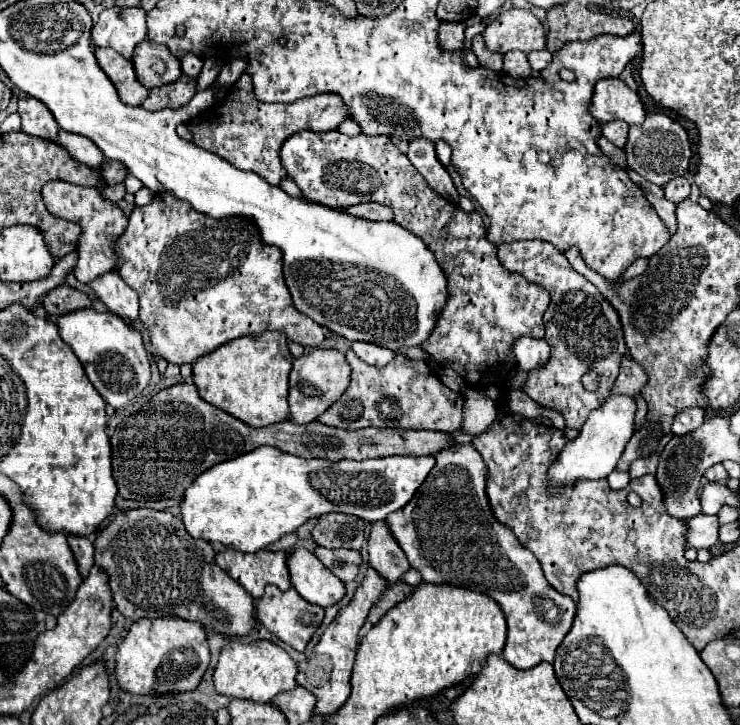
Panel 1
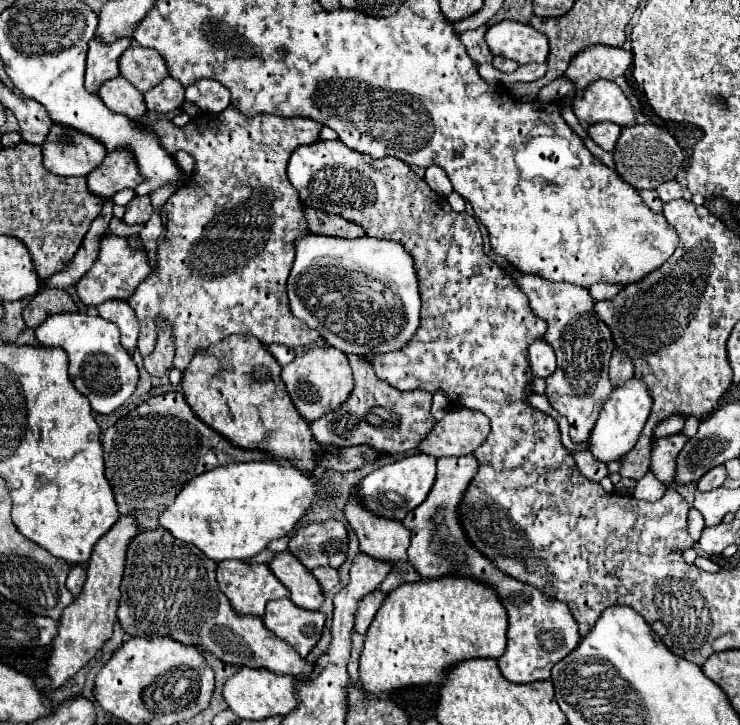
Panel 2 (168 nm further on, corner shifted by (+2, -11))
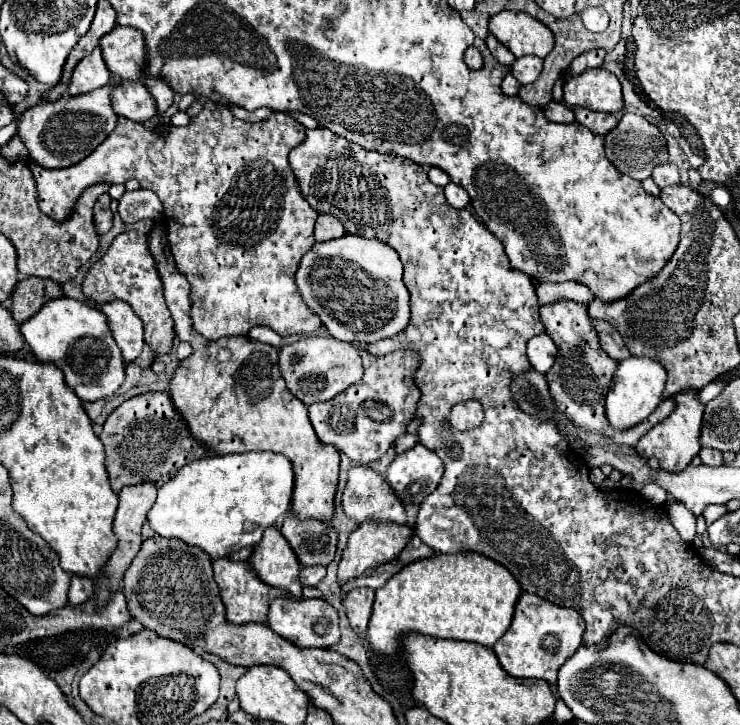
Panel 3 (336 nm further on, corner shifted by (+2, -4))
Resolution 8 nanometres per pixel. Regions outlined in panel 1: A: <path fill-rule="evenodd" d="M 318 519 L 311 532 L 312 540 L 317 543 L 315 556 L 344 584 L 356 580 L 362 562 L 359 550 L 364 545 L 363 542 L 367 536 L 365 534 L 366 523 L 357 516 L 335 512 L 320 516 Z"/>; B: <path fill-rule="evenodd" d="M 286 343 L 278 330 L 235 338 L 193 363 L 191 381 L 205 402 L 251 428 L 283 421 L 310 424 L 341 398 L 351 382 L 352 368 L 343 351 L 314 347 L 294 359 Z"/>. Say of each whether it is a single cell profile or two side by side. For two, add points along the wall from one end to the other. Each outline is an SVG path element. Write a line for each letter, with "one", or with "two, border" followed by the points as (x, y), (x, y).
A: two, border (317, 545), (329, 548), (350, 548), (358, 551)
B: two, border (293, 358), (287, 384), (289, 420)

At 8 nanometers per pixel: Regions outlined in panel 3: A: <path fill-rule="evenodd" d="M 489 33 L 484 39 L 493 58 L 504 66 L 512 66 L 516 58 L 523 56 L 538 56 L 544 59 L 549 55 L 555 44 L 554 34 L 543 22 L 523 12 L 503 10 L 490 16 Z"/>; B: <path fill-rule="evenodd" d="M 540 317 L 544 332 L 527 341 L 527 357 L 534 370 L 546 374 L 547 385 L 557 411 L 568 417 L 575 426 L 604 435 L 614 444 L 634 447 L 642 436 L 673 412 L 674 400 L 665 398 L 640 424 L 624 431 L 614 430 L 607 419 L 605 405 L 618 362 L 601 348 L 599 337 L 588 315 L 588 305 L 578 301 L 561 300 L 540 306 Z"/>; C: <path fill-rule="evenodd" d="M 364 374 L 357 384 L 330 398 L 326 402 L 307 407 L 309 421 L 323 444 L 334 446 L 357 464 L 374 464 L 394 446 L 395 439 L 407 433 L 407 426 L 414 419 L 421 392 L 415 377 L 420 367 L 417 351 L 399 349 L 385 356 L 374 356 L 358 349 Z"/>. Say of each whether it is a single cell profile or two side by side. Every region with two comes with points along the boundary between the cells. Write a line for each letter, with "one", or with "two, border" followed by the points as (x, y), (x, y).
A: two, border (490, 33), (511, 52), (515, 59)
B: two, border (544, 332), (557, 348), (557, 355), (546, 373)
C: one

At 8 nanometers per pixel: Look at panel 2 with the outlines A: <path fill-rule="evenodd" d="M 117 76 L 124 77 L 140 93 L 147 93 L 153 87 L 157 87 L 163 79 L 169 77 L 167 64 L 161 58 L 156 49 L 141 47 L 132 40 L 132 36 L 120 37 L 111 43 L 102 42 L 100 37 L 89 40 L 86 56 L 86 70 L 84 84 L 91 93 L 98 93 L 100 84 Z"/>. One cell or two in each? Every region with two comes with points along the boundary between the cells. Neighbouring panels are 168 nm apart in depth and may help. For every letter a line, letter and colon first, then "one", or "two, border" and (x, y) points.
A: two, border (133, 41), (118, 59), (120, 75)

